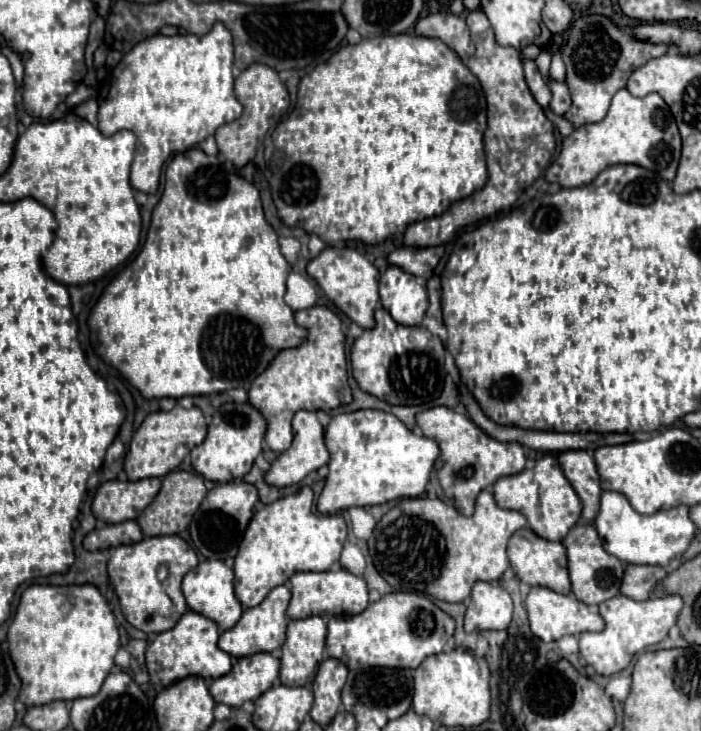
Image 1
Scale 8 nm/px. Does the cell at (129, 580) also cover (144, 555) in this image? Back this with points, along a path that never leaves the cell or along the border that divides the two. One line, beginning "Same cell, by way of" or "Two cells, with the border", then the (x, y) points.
Same cell, by way of (132, 567)

